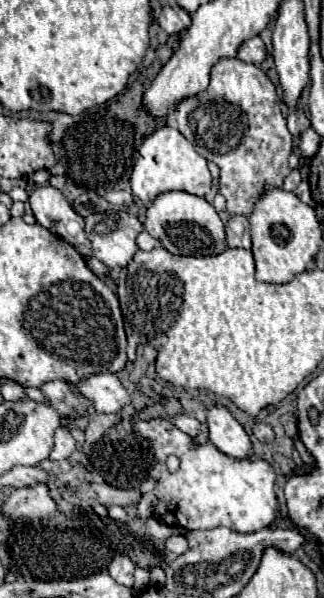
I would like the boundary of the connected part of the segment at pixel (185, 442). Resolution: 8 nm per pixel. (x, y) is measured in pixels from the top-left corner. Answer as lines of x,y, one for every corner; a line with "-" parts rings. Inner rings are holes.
163,418
149,422
139,420
133,432
151,442
157,464
151,468
149,476
159,480
157,488
145,494
137,504
137,514
141,518
159,518
171,526
181,526
185,530
225,526
241,534
259,532
271,526
277,518
279,502
275,494
275,470
269,462
249,458
233,460
221,454
213,444
203,444
193,450
191,438
177,430
171,420
-
169,454
181,458
181,466
175,474
165,468
165,458

